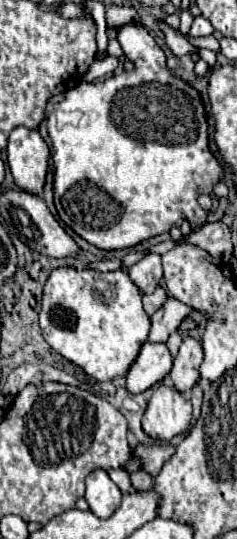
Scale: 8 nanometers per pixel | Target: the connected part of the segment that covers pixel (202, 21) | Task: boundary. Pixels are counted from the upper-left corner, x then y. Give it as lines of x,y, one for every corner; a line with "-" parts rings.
195,17
193,19
193,25
191,25
191,31
189,31
193,37
205,37
205,35
211,35
213,33
213,27
211,23
205,19
205,17

